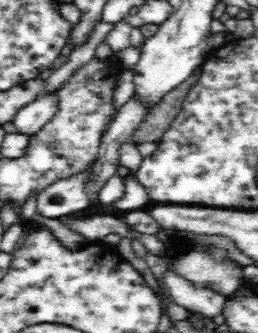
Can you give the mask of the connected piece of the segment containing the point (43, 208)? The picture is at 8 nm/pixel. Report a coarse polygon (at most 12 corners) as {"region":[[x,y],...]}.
{"region":[[92,165],[58,179],[37,198],[38,213],[54,219],[89,207]]}

